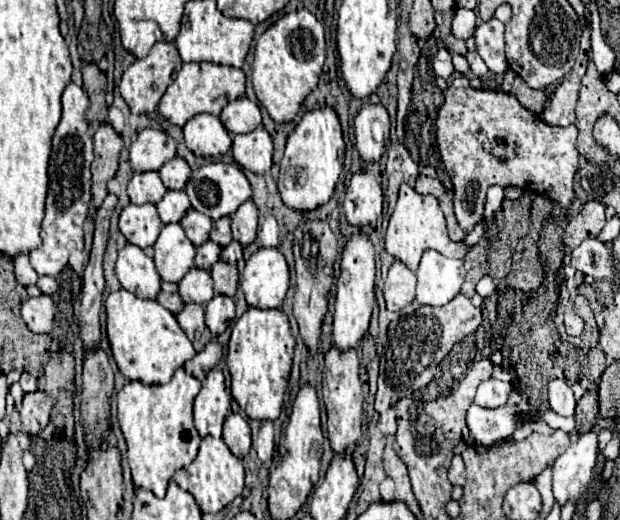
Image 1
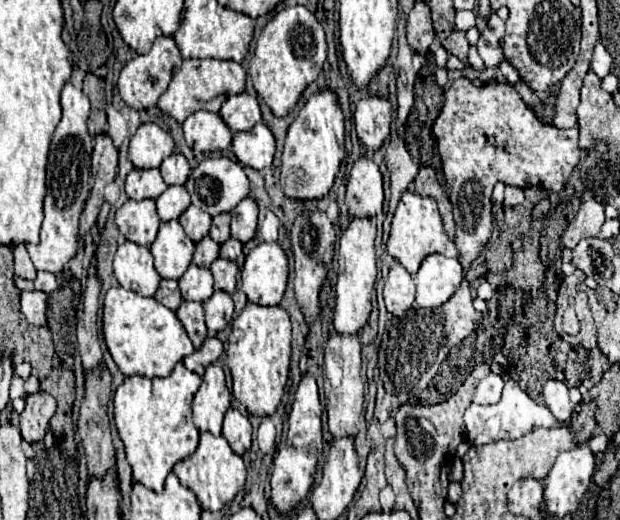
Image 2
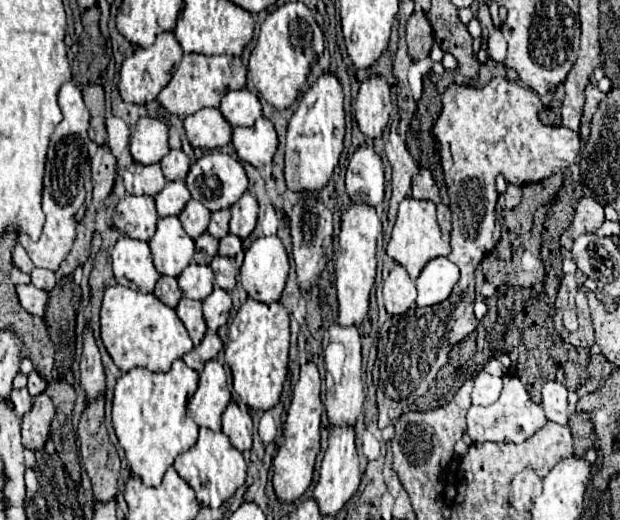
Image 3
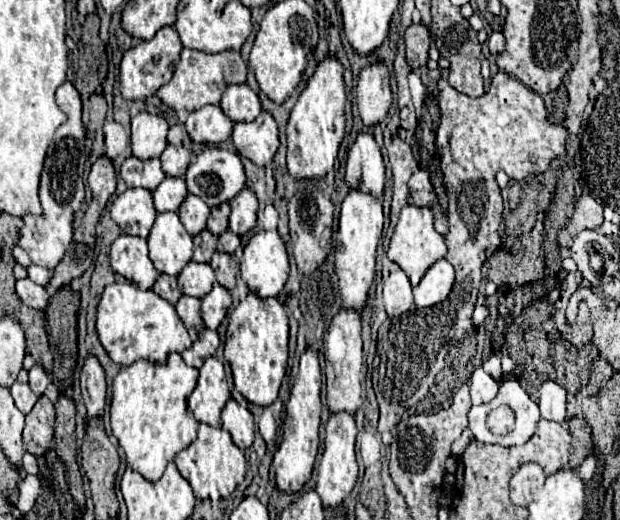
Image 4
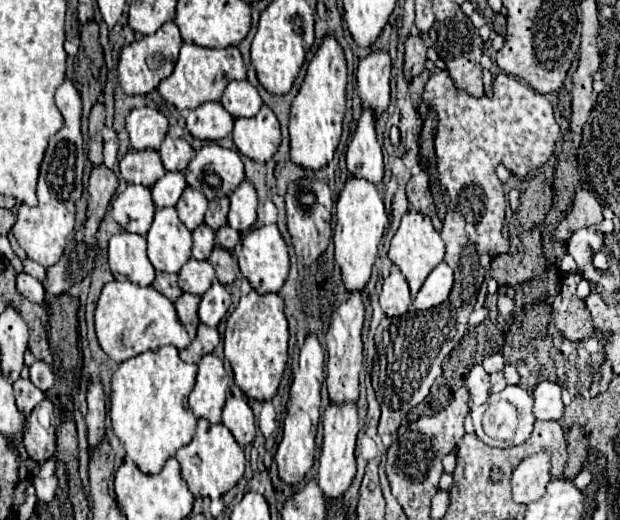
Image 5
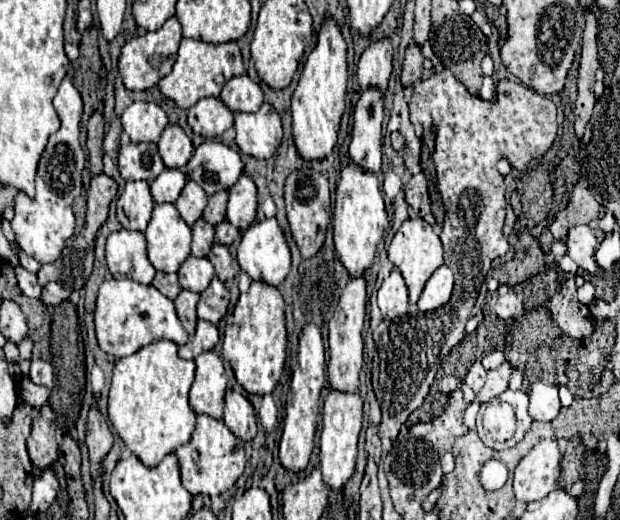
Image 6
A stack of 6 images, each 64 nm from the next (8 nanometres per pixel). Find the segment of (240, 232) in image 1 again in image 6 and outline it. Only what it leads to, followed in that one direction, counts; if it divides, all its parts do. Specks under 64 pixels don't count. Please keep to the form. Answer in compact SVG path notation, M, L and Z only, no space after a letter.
M242 172L240 180L228 190L230 200L228 200L228 220L240 228L246 230L256 216L256 184L254 180Z

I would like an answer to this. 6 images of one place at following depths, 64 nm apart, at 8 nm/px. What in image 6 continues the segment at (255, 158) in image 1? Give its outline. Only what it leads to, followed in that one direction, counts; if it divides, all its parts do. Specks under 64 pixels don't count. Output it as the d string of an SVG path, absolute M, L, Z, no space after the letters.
M264 102L258 112L238 112L234 118L234 128L240 152L254 158L270 158L282 140L280 116L268 102Z

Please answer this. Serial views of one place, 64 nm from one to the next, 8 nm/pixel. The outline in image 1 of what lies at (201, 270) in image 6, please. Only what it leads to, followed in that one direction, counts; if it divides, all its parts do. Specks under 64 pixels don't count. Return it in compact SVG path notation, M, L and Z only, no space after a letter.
M192 268L180 282L180 296L184 302L206 304L212 298L212 276L206 270Z

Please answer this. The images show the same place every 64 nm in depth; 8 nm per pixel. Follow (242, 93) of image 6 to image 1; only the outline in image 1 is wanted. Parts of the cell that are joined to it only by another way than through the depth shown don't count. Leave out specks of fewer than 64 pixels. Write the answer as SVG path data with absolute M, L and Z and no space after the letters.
M246 96L232 100L220 114L222 124L232 134L246 134L260 126L260 108Z

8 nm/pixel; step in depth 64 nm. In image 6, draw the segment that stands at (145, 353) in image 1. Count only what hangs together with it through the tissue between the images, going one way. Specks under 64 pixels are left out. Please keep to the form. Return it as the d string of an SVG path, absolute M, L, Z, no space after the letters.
M104 280L98 290L96 300L96 336L98 344L106 354L112 354L114 358L124 358L140 350L142 346L156 342L156 340L172 340L178 346L188 342L188 332L184 332L174 302L166 298L160 290L156 290L152 284L140 284L136 280Z

